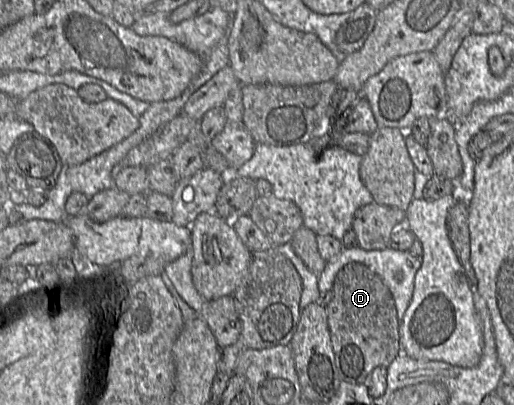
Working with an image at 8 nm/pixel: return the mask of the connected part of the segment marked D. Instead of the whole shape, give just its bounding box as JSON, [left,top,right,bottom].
[326,262,401,384]

